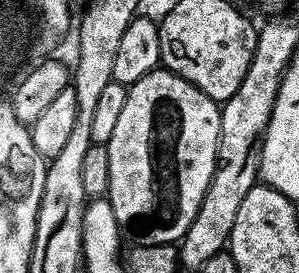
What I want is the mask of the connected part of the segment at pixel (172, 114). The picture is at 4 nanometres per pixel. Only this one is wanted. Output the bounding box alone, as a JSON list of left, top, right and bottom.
[105,69,221,247]

